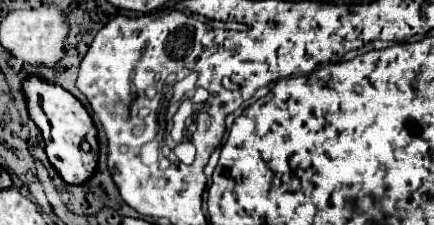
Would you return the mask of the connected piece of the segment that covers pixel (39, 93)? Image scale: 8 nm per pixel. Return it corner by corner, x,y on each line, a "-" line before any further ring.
30,75
22,79
22,93
26,97
30,119
42,131
46,143
46,155
52,167
60,173
60,177
64,177
64,181
84,183
94,173
98,159
96,127
84,105
60,85
50,83
38,75

